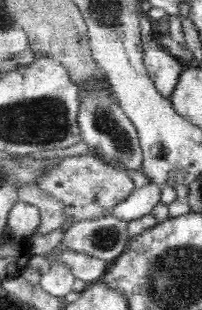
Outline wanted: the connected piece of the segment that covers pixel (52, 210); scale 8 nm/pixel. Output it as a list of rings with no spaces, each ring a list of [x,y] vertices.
[[[28,183],[20,189],[20,201],[38,207],[41,220],[35,233],[38,236],[48,235],[59,227],[64,228],[66,222],[66,204],[36,183]]]

